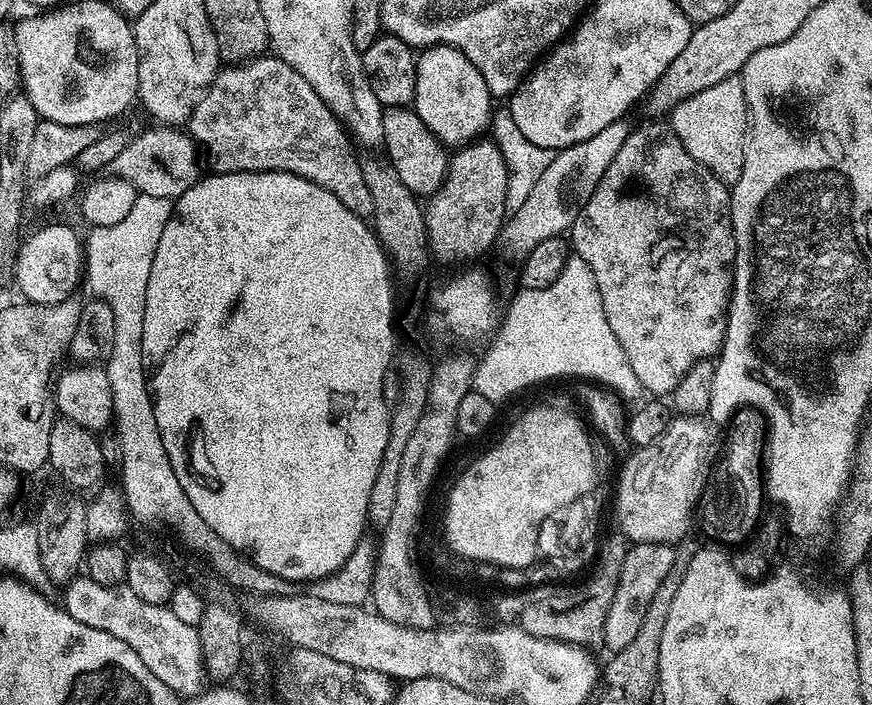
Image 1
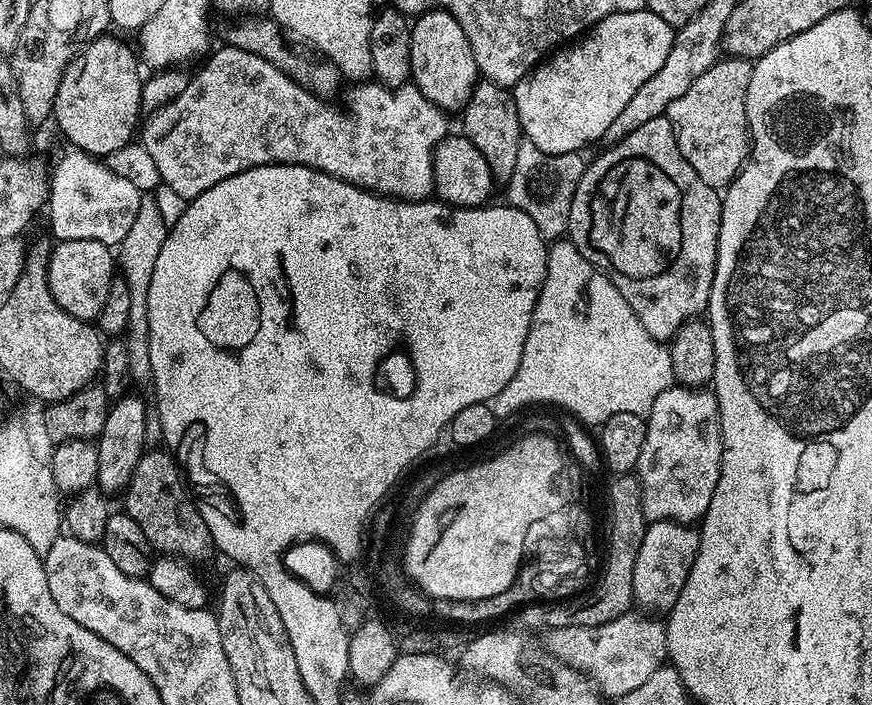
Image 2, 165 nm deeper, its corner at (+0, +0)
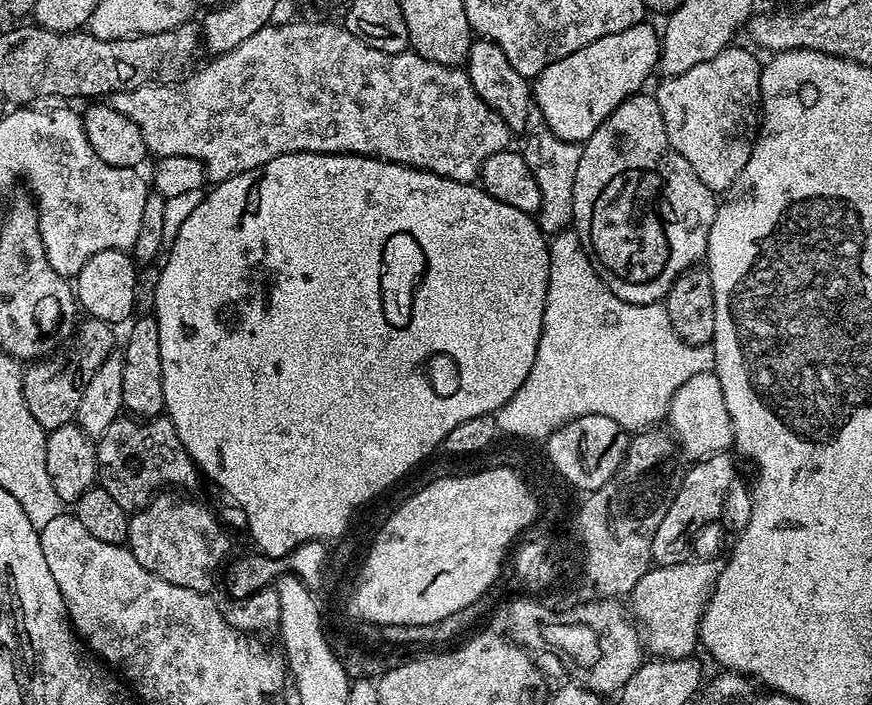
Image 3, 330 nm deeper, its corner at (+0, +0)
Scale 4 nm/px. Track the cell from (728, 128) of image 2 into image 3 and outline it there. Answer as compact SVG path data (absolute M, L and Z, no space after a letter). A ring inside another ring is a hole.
M729 46L724 49L722 54L718 54L714 58L710 58L710 62L698 62L698 66L694 66L694 70L686 70L686 74L678 74L661 79L661 84L654 89L654 95L658 102L658 110L662 110L662 122L666 122L666 138L670 138L670 146L674 146L674 150L678 150L678 154L682 154L682 158L686 158L686 162L690 162L690 170L694 170L694 174L698 174L698 178L702 178L702 182L708 189L717 194L727 193L729 186L736 181L738 174L742 174L742 166L746 166L746 162L752 156L752 145L756 142L758 135L758 117L760 111L760 70L761 61L756 61L757 53L755 51L747 52L744 48L736 48L737 46Z

